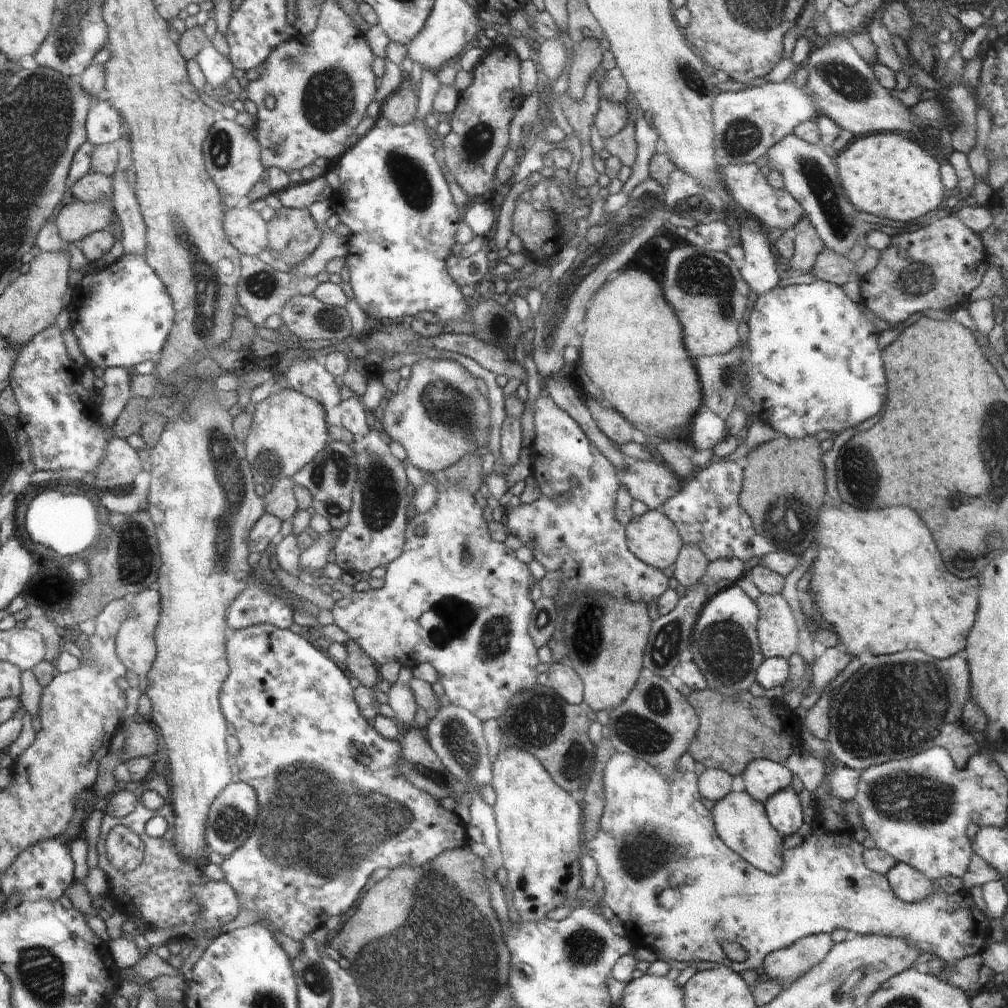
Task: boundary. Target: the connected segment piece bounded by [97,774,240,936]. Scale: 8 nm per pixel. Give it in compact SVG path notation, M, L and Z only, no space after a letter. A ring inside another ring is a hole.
M152 775L148 780L142 782L134 791L139 798L138 808L127 817L118 818L118 816L107 813L101 829L101 838L103 841L97 845L99 865L108 876L110 883L110 891L114 892L118 908L131 906L131 911L142 914L142 918L148 921L150 930L172 930L176 926L184 926L188 924L198 936L204 936L206 932L214 930L214 928L222 928L228 921L234 920L234 916L238 916L238 894L234 887L226 879L222 881L212 880L204 874L207 865L202 862L200 866L196 861L187 859L182 853L177 841L177 814L174 806L174 792L172 784L164 778L164 775ZM148 790L156 790L165 799L165 806L159 810L148 810L146 804L142 802L142 796ZM163 816L169 828L161 837L152 837L146 832L146 824L156 818ZM118 824L126 825L140 833L147 846L147 855L144 864L136 870L130 872L119 871L110 860L105 838L110 836L111 830L116 828Z

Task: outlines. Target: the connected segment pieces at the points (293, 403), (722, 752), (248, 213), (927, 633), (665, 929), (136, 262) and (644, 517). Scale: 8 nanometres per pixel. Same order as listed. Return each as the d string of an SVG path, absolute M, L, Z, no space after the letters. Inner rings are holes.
M288 388L271 394L255 404L255 408L249 434L244 440L245 451L249 465L255 468L256 481L273 487L278 479L294 478L294 473L326 446L324 407L316 399Z
M708 687L687 696L701 718L698 738L690 745L690 754L706 769L722 769L733 777L744 773L750 762L762 757L784 763L794 752L801 752L804 723L784 701L754 697L750 691L728 692Z
M250 207L228 209L225 227L241 254L257 257L268 247L269 226L259 212Z
M834 500L828 502L828 510L822 512L822 522L818 522L818 546L816 546L816 560L812 564L811 581L809 588L813 593L816 608L821 612L823 620L831 627L831 630L839 638L842 648L850 652L854 656L862 652L868 654L892 654L892 652L902 652L902 650L922 650L928 654L934 654L934 658L950 658L954 654L958 654L960 650L964 650L964 646L968 644L968 634L972 632L972 624L976 624L979 598L978 580L970 578L970 580L958 580L956 576L952 576L948 570L944 570L944 560L938 548L938 540L934 538L934 530L930 530L930 526L926 526L926 518L922 518L922 514L918 514L918 510L910 510L906 506L892 506L892 508L884 508L884 510L862 510L858 506L850 506L844 500Z
M615 752L603 770L605 807L598 834L592 842L588 842L587 854L596 861L598 874L605 886L602 905L614 912L625 930L624 936L636 948L650 948L675 965L678 962L712 961L741 974L763 966L765 958L775 950L788 948L806 935L830 934L834 928L844 928L853 936L876 933L900 937L918 947L921 954L933 952L945 963L982 954L993 942L993 921L976 907L968 891L951 896L937 887L924 900L906 903L895 894L886 875L866 866L865 848L854 837L855 828L846 818L846 802L832 795L829 787L833 765L839 763L830 752L829 761L824 764L824 778L812 793L815 796L813 812L816 816L810 823L810 833L803 838L800 846L786 849L786 866L782 872L769 875L746 862L716 834L715 824L712 824L713 814L704 808L696 786L694 760L690 754L682 755L672 778L666 777L646 761ZM670 876L677 876L682 882L676 888L678 894L668 894L668 900L662 904L658 896L668 888ZM722 942L738 942L746 950L748 958L741 963L733 962L724 953Z
M124 254L120 259L106 268L102 268L97 273L92 275L84 276L80 285L78 285L79 290L75 300L73 312L73 319L71 321L70 329L74 332L77 337L79 346L85 355L87 365L94 370L94 368L104 368L105 370L110 367L126 367L129 370L133 370L134 366L146 362L146 360L152 360L154 362L159 362L162 357L163 352L166 348L166 343L169 341L170 335L175 329L176 319L177 319L177 307L173 299L173 295L170 294L169 287L160 278L160 275L154 270L153 266L150 266L149 260L146 254Z
M660 509L634 515L625 525L628 547L643 563L664 570L670 568L681 552L681 533Z

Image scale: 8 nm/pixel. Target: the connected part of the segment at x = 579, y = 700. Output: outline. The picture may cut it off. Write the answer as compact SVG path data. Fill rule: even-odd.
M554 664L546 680L567 703L572 706L584 704L582 679L568 664Z

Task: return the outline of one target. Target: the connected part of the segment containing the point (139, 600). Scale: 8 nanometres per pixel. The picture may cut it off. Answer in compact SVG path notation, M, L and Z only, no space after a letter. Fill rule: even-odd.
M158 587L152 589L146 589L136 597L134 603L134 610L137 614L136 617L130 617L121 628L119 637L117 640L117 651L122 662L126 663L129 670L134 671L140 678L140 688L147 694L149 689L149 674L154 668L157 656L159 655L159 646L157 645L157 630L159 624L163 606L162 595Z

